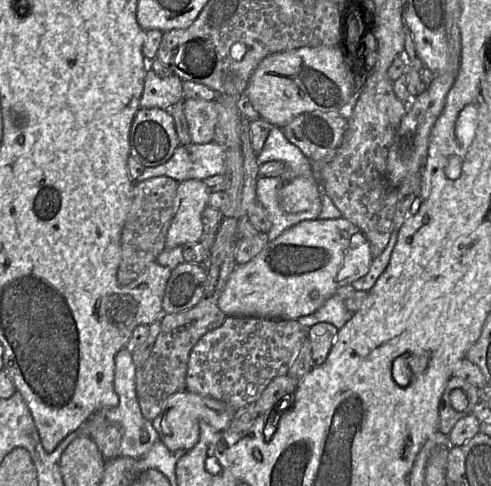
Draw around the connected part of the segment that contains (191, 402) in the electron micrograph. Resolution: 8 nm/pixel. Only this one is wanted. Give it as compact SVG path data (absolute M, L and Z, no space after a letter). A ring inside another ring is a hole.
M183 390L166 399L160 413L151 423L158 433L159 441L170 451L189 451L199 440L201 421L207 422L215 430L224 430L229 427L235 413L232 407L222 401Z

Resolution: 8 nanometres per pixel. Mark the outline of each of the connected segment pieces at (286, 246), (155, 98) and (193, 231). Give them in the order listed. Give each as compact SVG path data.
M344 217L337 219L315 219L299 222L286 229L280 236L272 241L268 241L264 248L249 262L236 265L230 274L227 283L218 299L218 307L226 316L252 316L264 319L295 320L301 316L306 316L317 311L327 299L335 294L335 291L345 285L349 285L363 277L369 270L372 263L371 249L368 240L360 229Z
M148 68L140 98L140 108L170 108L184 99L183 82L178 76L160 77Z
M201 180L178 182L178 208L167 231L165 249L197 243L202 239L204 227L201 216L211 193Z

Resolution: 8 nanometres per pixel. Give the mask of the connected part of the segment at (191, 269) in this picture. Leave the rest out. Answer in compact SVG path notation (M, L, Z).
M183 262L171 270L162 300L162 311L177 314L194 307L202 298L208 272L204 265Z

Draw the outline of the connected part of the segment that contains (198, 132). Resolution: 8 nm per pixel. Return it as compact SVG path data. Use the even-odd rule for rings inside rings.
M185 99L183 105L192 143L206 144L214 141L218 123L216 100Z

